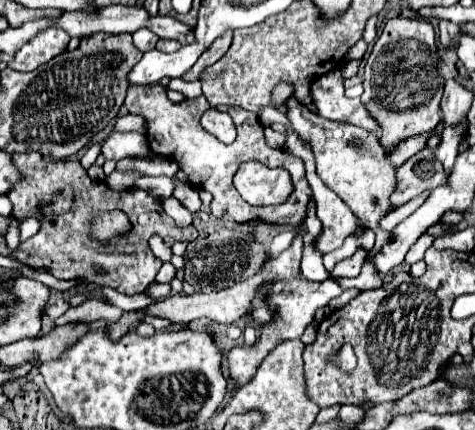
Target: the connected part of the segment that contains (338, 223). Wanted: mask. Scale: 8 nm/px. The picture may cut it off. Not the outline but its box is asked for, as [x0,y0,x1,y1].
[285,131,353,253]

